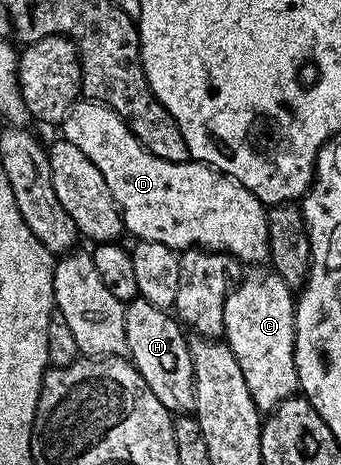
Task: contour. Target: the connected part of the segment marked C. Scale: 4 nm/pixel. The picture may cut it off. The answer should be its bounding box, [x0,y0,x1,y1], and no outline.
[224,271,299,415]

